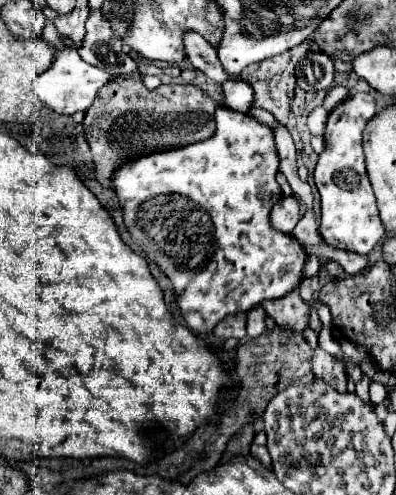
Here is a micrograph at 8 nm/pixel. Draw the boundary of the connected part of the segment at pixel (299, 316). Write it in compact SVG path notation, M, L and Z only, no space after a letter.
M294 289L294 293L288 293L288 297L280 297L280 301L264 301L262 307L280 327L302 331L308 325L310 307L302 301L298 289Z

